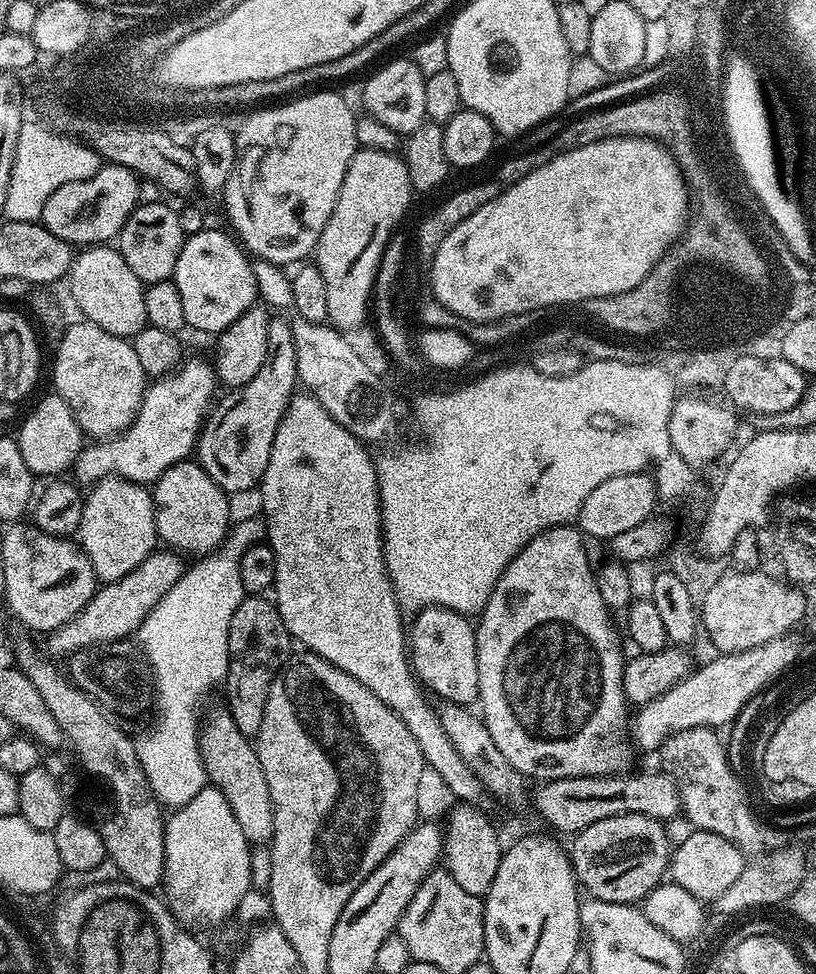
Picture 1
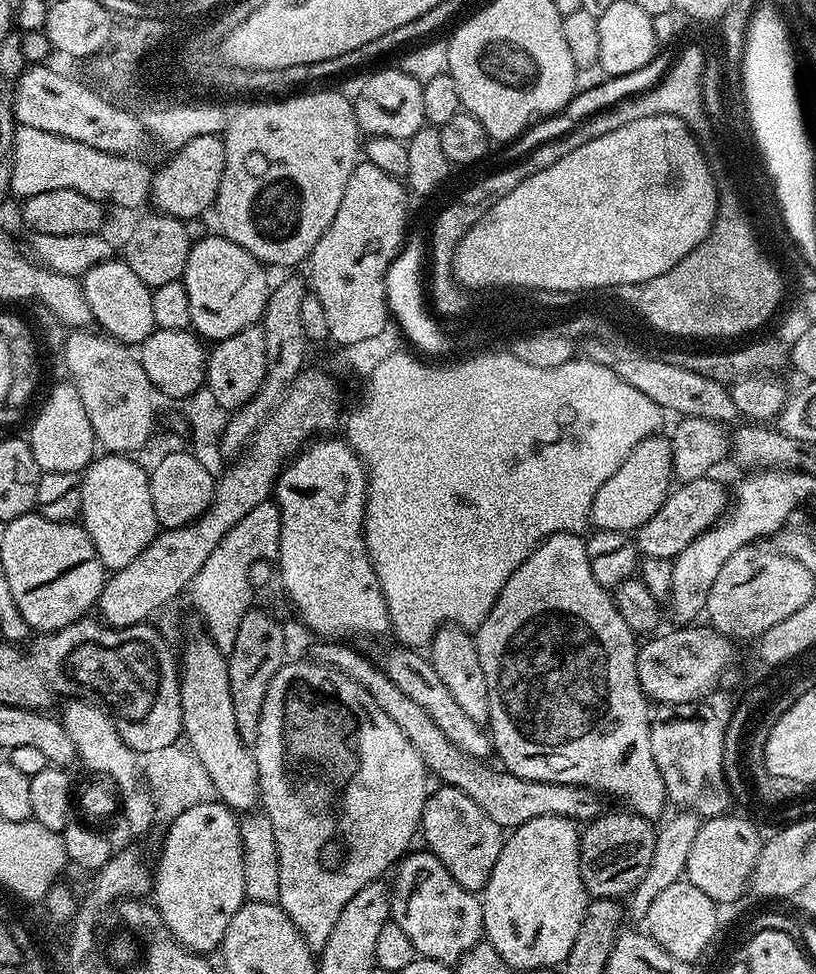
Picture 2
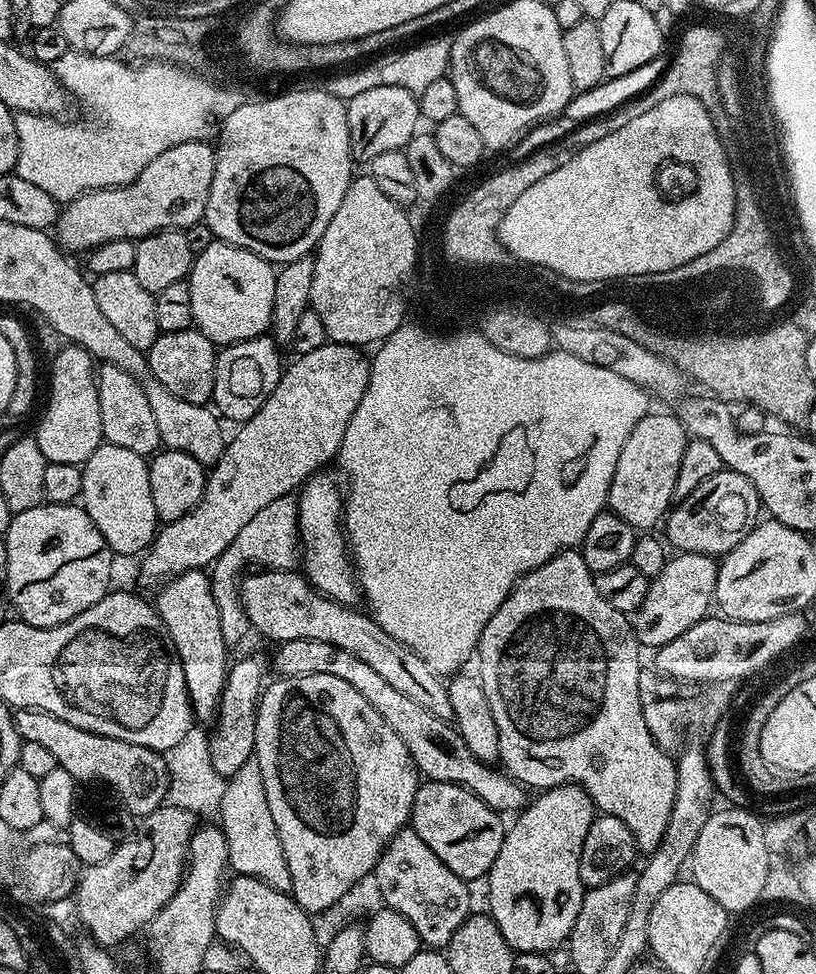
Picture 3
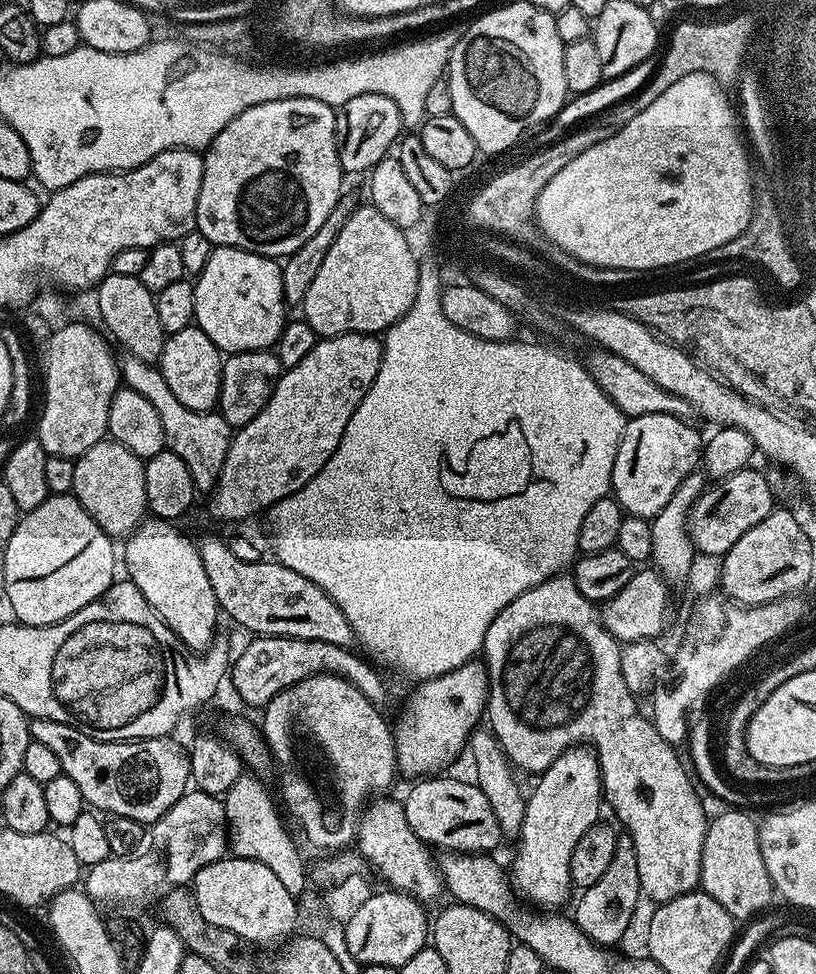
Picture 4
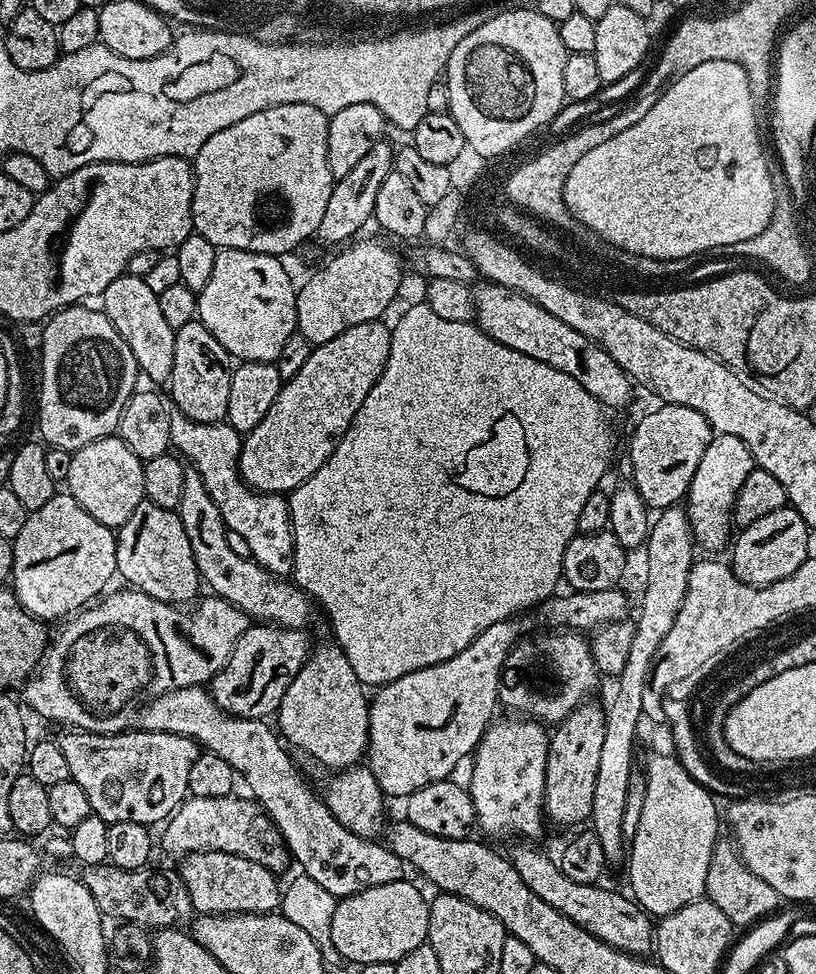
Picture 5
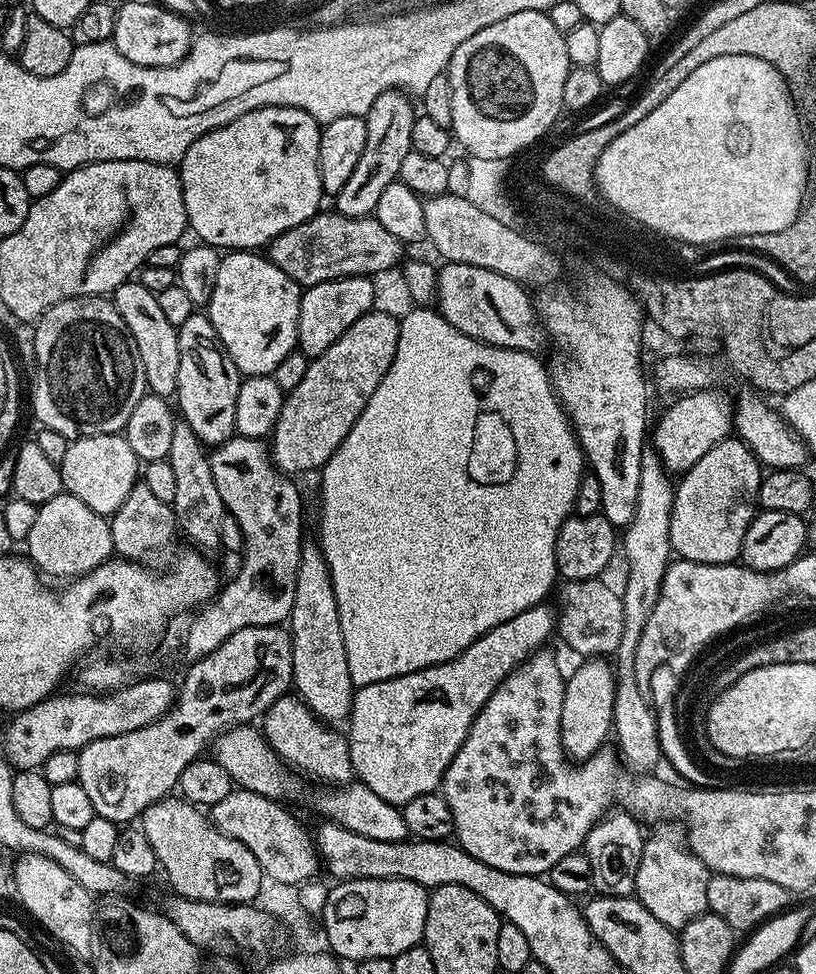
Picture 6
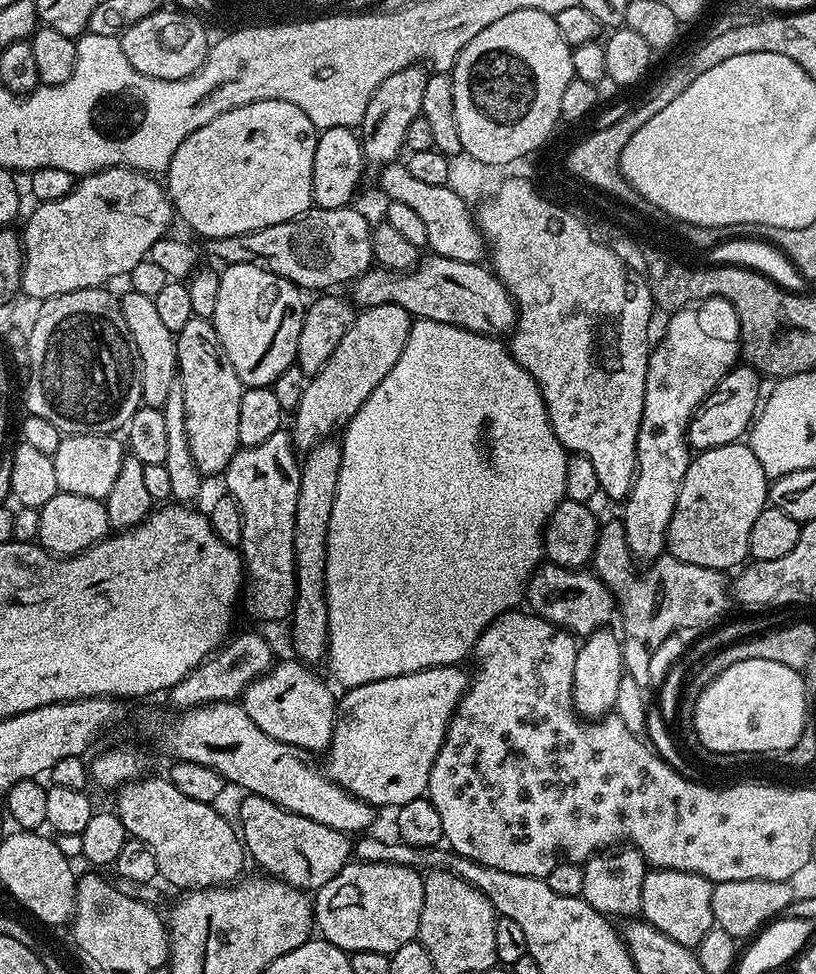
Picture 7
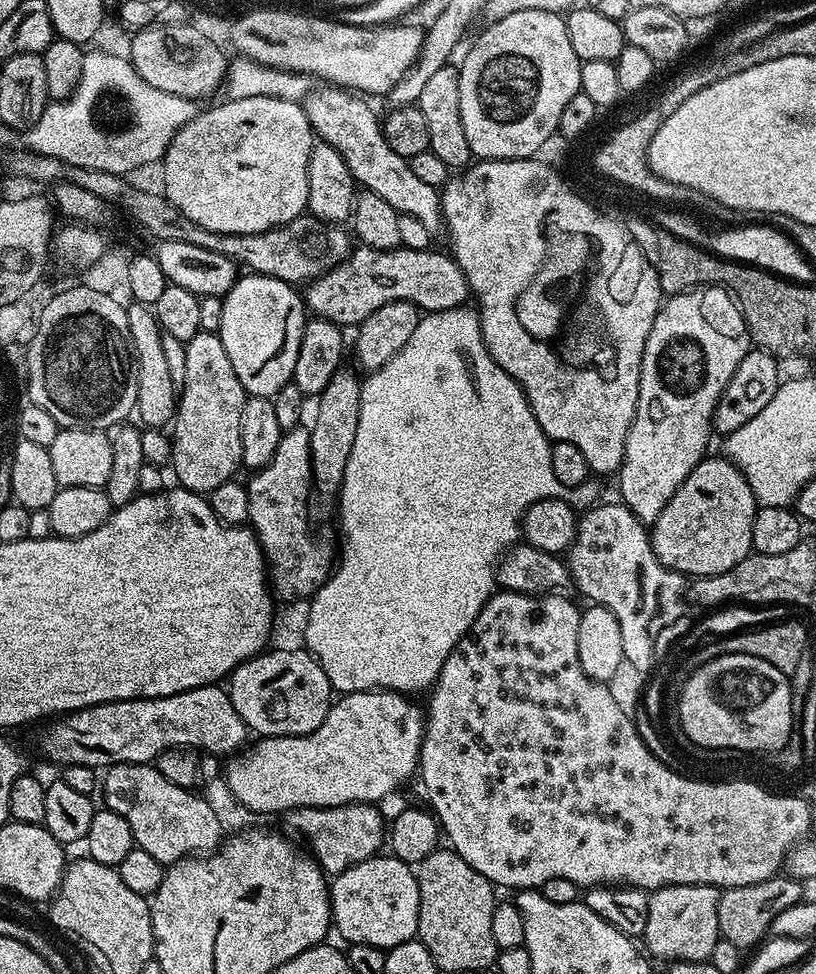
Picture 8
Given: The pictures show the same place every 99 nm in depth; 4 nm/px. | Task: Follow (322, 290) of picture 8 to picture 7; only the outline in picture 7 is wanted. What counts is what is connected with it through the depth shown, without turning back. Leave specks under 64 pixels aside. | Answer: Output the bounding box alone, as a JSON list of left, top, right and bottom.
[350,254,516,338]

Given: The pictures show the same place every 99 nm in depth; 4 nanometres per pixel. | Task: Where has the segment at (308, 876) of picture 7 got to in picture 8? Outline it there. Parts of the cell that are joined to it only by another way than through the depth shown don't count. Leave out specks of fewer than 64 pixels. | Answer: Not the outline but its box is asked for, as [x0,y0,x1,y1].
[282,804,386,874]

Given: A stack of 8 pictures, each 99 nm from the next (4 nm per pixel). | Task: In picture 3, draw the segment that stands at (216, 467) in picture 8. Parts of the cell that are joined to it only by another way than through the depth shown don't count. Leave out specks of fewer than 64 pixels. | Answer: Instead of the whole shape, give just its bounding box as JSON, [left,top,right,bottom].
[146,327,217,405]

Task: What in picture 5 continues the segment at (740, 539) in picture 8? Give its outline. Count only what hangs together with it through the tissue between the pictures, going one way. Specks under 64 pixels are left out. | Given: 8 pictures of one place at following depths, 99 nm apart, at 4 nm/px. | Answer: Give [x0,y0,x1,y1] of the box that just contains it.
[686,434,754,554]

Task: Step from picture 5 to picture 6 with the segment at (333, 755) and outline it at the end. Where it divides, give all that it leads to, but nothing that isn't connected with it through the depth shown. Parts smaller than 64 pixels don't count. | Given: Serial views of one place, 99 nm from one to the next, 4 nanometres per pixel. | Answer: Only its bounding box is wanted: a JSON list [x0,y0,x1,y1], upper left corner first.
[290,538,354,726]

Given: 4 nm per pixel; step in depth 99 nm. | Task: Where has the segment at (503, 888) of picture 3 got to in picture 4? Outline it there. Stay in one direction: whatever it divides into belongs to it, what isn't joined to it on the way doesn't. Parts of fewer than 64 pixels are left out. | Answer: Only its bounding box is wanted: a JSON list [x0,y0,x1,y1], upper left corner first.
[510,747,602,910]

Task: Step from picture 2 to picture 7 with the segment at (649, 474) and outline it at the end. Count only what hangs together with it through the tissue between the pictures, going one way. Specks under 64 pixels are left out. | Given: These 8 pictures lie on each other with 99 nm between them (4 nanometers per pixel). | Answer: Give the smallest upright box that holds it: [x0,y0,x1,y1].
[688,366,762,452]

